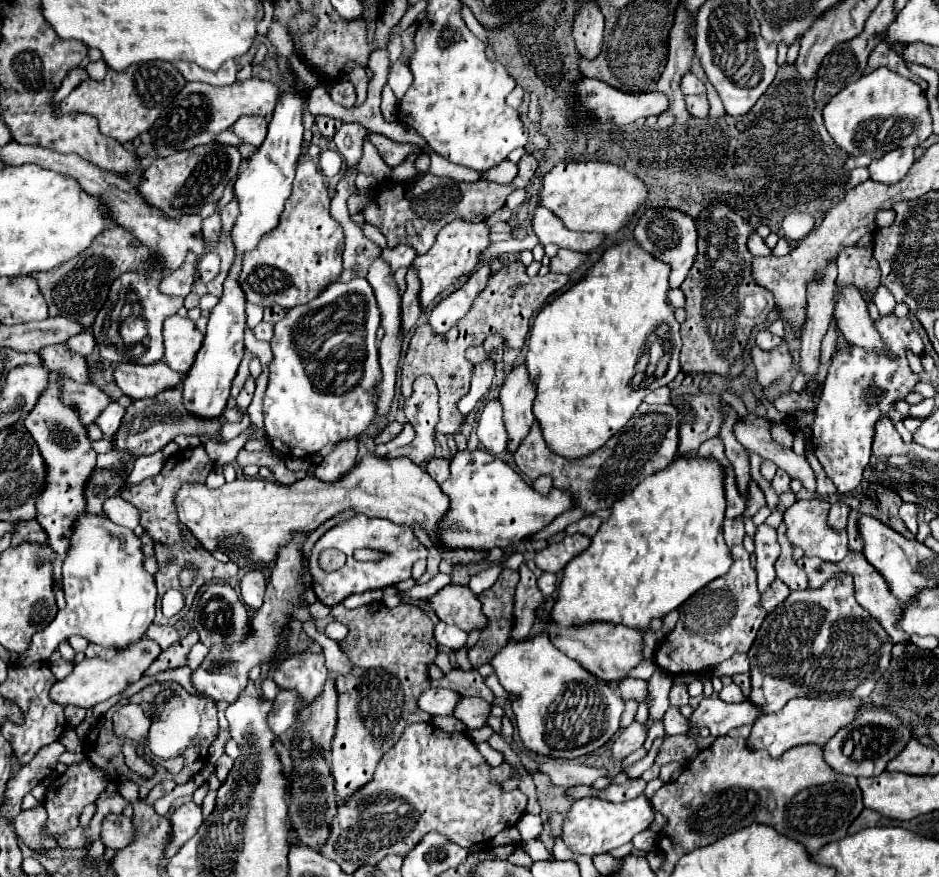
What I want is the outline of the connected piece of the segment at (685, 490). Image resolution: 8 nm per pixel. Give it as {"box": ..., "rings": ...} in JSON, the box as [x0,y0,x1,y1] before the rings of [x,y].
{"box":[550,457,732,647],"rings":[[[678,457],[664,471],[646,477],[630,495],[624,495],[614,503],[610,517],[600,525],[592,543],[582,555],[576,555],[564,567],[564,575],[558,587],[558,599],[550,611],[550,619],[558,627],[580,627],[586,623],[622,623],[644,633],[648,647],[658,647],[664,633],[652,631],[650,621],[662,619],[670,611],[678,609],[700,587],[728,573],[732,565],[730,549],[722,537],[724,521],[724,469],[714,459]]]}

